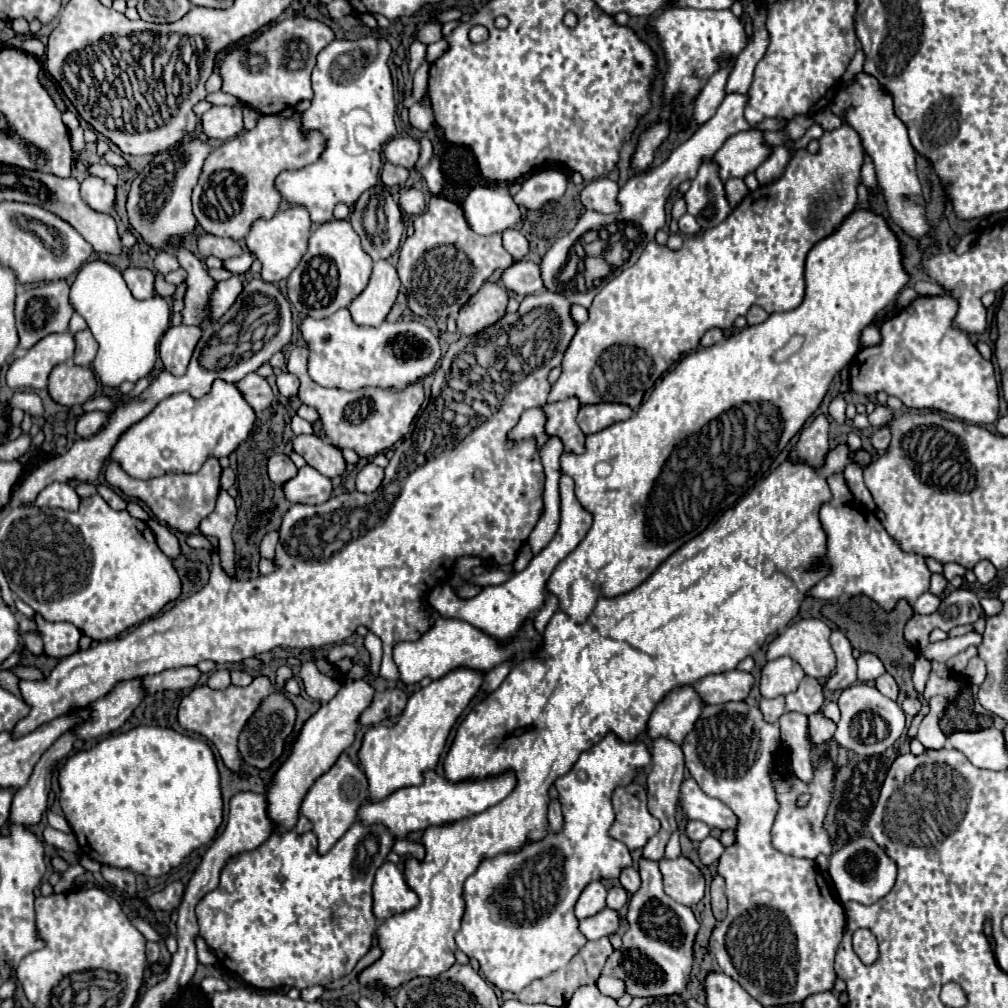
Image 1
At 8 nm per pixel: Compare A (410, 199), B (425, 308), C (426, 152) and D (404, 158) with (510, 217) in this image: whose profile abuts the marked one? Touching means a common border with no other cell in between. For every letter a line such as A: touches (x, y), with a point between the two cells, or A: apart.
A: apart
B: touches (473, 229)
C: apart
D: apart

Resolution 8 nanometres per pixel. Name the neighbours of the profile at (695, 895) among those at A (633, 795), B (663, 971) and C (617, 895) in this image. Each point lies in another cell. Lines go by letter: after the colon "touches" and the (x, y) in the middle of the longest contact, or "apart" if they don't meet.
A: apart
B: touches (665, 892)
C: apart

